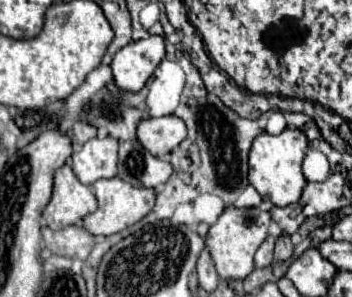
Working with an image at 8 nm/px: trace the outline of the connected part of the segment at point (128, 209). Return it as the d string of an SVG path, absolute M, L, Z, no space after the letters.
M118 177L98 179L98 181L92 185L92 189L94 189L94 195L96 195L96 199L98 199L98 209L82 219L82 227L84 227L90 235L96 235L96 237L114 235L114 233L124 231L126 227L138 223L144 215L150 213L150 209L154 207L154 199L156 199L154 189L132 187L130 183L126 183L126 181L118 179Z

